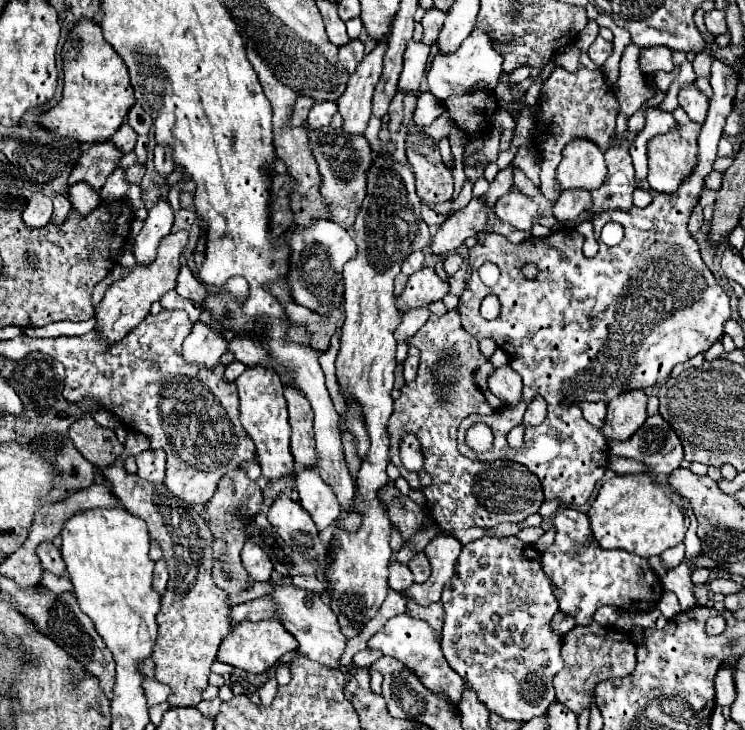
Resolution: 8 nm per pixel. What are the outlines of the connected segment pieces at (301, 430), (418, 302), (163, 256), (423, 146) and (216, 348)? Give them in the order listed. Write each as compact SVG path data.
M284 388L284 398L288 402L290 426L292 426L292 440L290 440L292 456L298 468L314 468L318 454L314 444L314 428L312 428L314 414L310 402L296 388Z
M422 268L420 272L412 274L402 296L396 300L400 312L408 312L412 308L428 306L434 300L442 300L448 294L448 282L440 278L434 268Z
M180 230L176 234L168 234L162 238L162 244L158 246L158 254L150 264L136 264L128 276L122 280L116 280L108 290L104 300L96 306L96 318L98 326L96 330L108 338L110 342L116 342L124 338L132 328L136 328L144 316L150 312L152 302L160 300L168 290L176 286L176 276L180 272L180 256L188 244L188 230Z
M442 112L438 120L434 120L430 126L408 126L408 136L406 136L406 156L410 166L414 168L416 174L416 192L420 196L422 202L426 204L442 204L446 200L452 198L454 192L454 178L452 178L452 170L444 166L442 158L440 158L440 148L438 142L440 138L448 136L450 130L454 128L454 120L450 120L448 112Z
M196 322L188 338L184 340L182 354L188 362L214 368L226 350L228 350L228 340L218 328L204 322Z

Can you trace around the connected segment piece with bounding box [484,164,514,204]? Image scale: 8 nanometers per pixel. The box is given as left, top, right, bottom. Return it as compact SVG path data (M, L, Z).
M510 164L508 168L498 172L498 176L494 178L494 182L490 184L490 188L484 196L488 198L488 204L494 204L500 196L504 196L512 188L514 188L514 164Z

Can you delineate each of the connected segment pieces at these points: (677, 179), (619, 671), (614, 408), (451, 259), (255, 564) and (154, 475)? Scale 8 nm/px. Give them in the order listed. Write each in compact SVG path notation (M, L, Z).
M680 124L674 132L660 134L648 142L648 184L656 192L676 192L686 176L694 170L694 164L698 162L698 144L696 136L700 132L700 124Z
M592 622L588 626L574 626L564 636L562 658L564 658L564 668L554 678L556 700L560 704L564 704L568 710L572 710L574 714L578 714L578 712L584 712L592 706L594 686L598 682L612 680L612 678L626 678L634 672L636 644L632 642L628 632Z
M644 390L624 392L622 396L608 402L608 416L606 416L606 428L602 428L606 438L626 440L630 438L648 418L646 414L648 396Z
M450 254L446 260L444 260L444 270L446 270L446 274L448 276L452 276L454 272L458 272L460 270L460 266L462 266L462 262L464 262L464 258L460 256L460 254Z
M246 540L246 544L244 544L242 564L244 564L244 568L248 570L248 574L254 582L268 582L274 574L274 566L272 566L270 558L252 540Z
M146 450L136 456L138 476L152 484L162 484L166 476L166 454L162 450Z

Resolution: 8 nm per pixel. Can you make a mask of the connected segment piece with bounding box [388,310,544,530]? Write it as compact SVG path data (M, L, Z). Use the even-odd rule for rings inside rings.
M448 310L442 316L430 314L428 322L412 336L408 338L410 346L416 346L420 350L420 368L418 368L418 376L414 382L406 382L404 388L400 390L402 396L394 402L394 412L390 416L390 424L388 424L388 432L392 434L392 446L390 446L390 456L392 462L398 466L402 478L408 480L408 484L412 488L422 488L420 486L420 474L418 472L408 472L400 460L400 442L402 436L412 432L418 436L420 446L422 446L422 454L424 454L424 472L428 472L432 476L432 484L422 488L426 494L426 512L428 516L432 514L434 522L442 528L442 530L466 530L466 528L492 528L498 526L500 522L524 522L530 514L536 514L540 504L544 502L542 496L542 482L522 464L514 462L512 466L500 466L500 468L492 468L492 464L484 464L484 462L474 462L470 458L464 458L458 450L456 450L456 432L460 422L470 416L470 414L494 414L496 410L486 402L482 390L476 386L474 382L474 374L482 364L488 364L490 358L486 358L480 348L478 348L478 340L474 336L470 336L464 328L462 328L462 318L458 316L456 310Z

